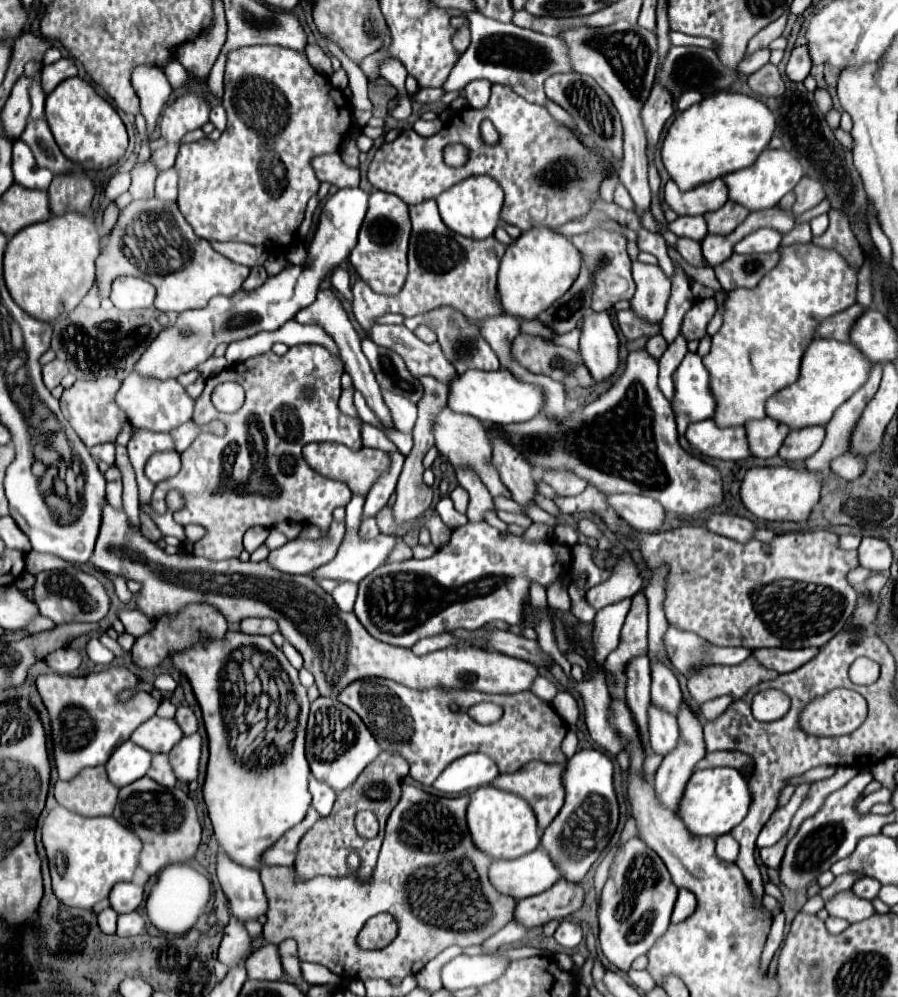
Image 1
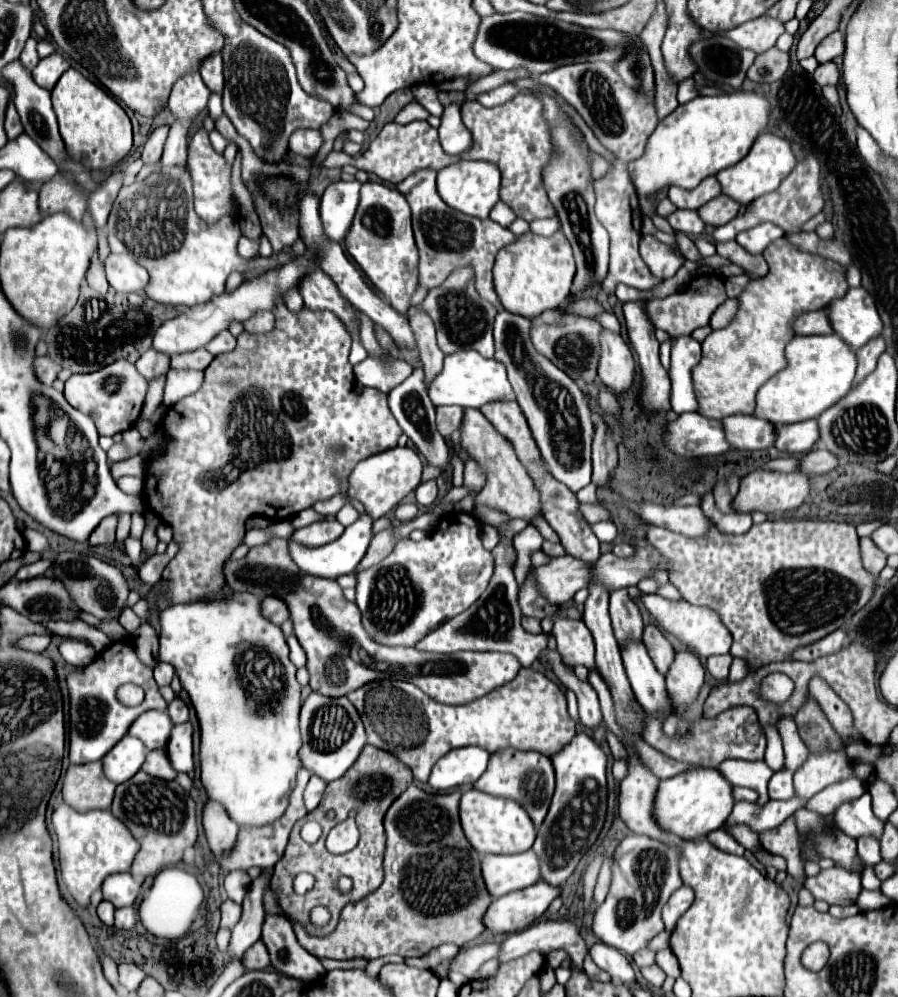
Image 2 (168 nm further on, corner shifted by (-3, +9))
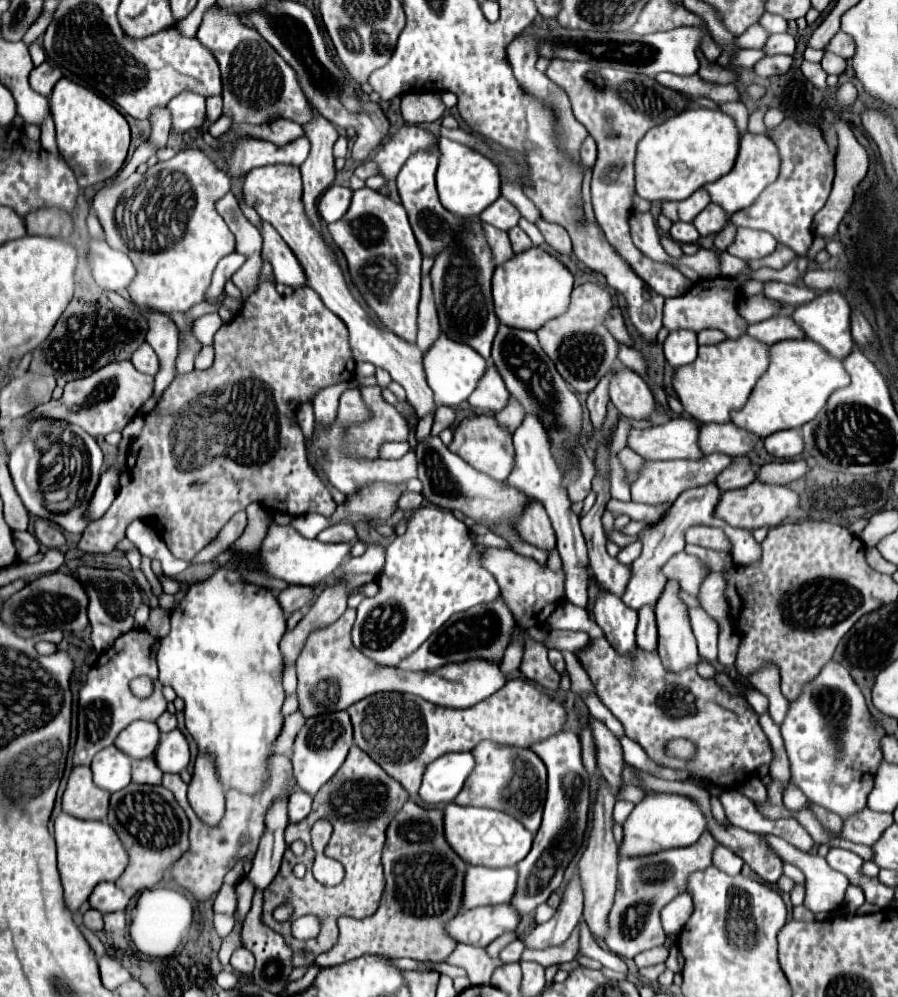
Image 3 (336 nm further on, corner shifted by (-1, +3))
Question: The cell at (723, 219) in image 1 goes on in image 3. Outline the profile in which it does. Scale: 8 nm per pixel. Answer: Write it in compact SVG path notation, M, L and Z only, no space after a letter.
M710 203L702 213L696 215L692 223L698 229L698 233L706 237L706 235L718 233L726 225L726 221L728 221L728 215L724 213L724 209L720 209L716 203Z

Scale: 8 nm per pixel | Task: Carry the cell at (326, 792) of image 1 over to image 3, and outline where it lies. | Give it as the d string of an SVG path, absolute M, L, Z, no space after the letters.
M294 791L290 795L290 801L288 801L288 817L290 817L290 823L302 821L310 813L310 805L312 805L312 797L308 793Z

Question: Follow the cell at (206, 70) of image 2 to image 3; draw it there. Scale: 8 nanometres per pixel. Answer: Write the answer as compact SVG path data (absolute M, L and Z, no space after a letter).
M208 97L208 99L206 99L206 105L208 105L208 109L206 109L206 119L208 119L210 123L214 123L214 121L222 115L222 97Z

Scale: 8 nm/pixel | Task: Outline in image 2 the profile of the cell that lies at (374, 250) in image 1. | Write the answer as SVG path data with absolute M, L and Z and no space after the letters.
M364 183L360 189L360 205L352 223L352 231L348 233L344 245L374 283L374 287L384 293L390 305L396 311L406 313L418 279L418 251L414 245L410 205L406 197L398 189L390 189L382 183Z

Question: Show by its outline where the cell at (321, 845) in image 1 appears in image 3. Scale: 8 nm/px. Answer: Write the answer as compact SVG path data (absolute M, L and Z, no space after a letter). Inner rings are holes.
M352 745L346 761L342 763L342 769L338 769L338 773L326 785L322 785L322 789L314 795L310 815L304 821L290 823L286 827L286 853L284 853L282 867L278 871L278 875L264 889L262 923L266 923L272 931L280 933L284 937L284 941L290 945L294 967L312 967L314 959L320 953L326 953L334 947L334 943L338 941L336 919L340 915L354 917L354 919L364 919L364 917L370 917L378 909L378 903L380 903L380 897L382 897L382 891L384 891L384 873L382 873L380 855L382 855L382 847L384 847L384 841L386 841L386 827L394 819L398 809L402 809L402 805L406 801L408 801L408 793L402 789L402 785L398 785L398 781L394 781L382 767L378 767L362 749ZM318 819L328 819L334 827L332 839L326 845L324 853L328 857L334 857L336 861L340 861L344 865L344 879L334 887L324 887L312 875L314 849L312 849L312 843L310 843L310 827ZM296 839L304 841L304 845L306 845L306 851L300 857L296 857L290 851L290 845ZM298 861L302 861L306 865L306 875L302 879L296 879L294 873L292 873L292 867ZM282 903L292 905L292 909L294 909L292 919L298 919L302 915L318 917L320 919L318 937L314 937L310 941L294 939L292 933L290 933L290 921L292 919L276 921L272 917L274 909ZM304 949L308 951L308 955L302 953Z

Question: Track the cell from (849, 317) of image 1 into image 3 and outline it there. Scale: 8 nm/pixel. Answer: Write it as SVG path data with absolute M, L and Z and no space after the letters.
M776 315L776 317L770 317L762 323L754 323L754 325L748 325L746 333L766 345L774 345L776 341L784 341L784 339L802 339L804 333L802 329L790 319L790 317L782 317L782 315Z

